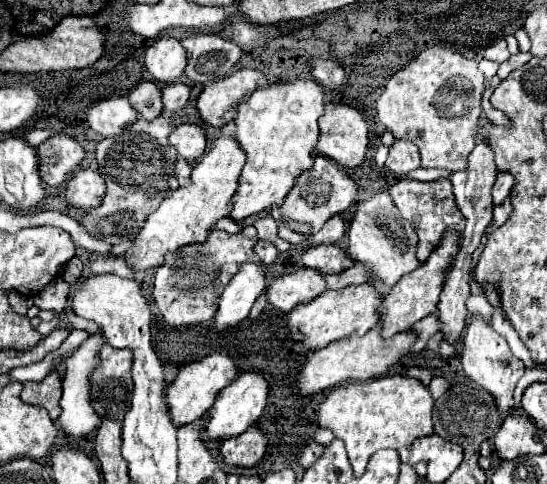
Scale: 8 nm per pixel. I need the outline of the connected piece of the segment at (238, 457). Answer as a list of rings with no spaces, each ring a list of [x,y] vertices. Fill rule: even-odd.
[[[250,427],[238,437],[230,437],[222,443],[220,453],[226,465],[234,467],[254,467],[266,453],[266,437],[256,429]]]

